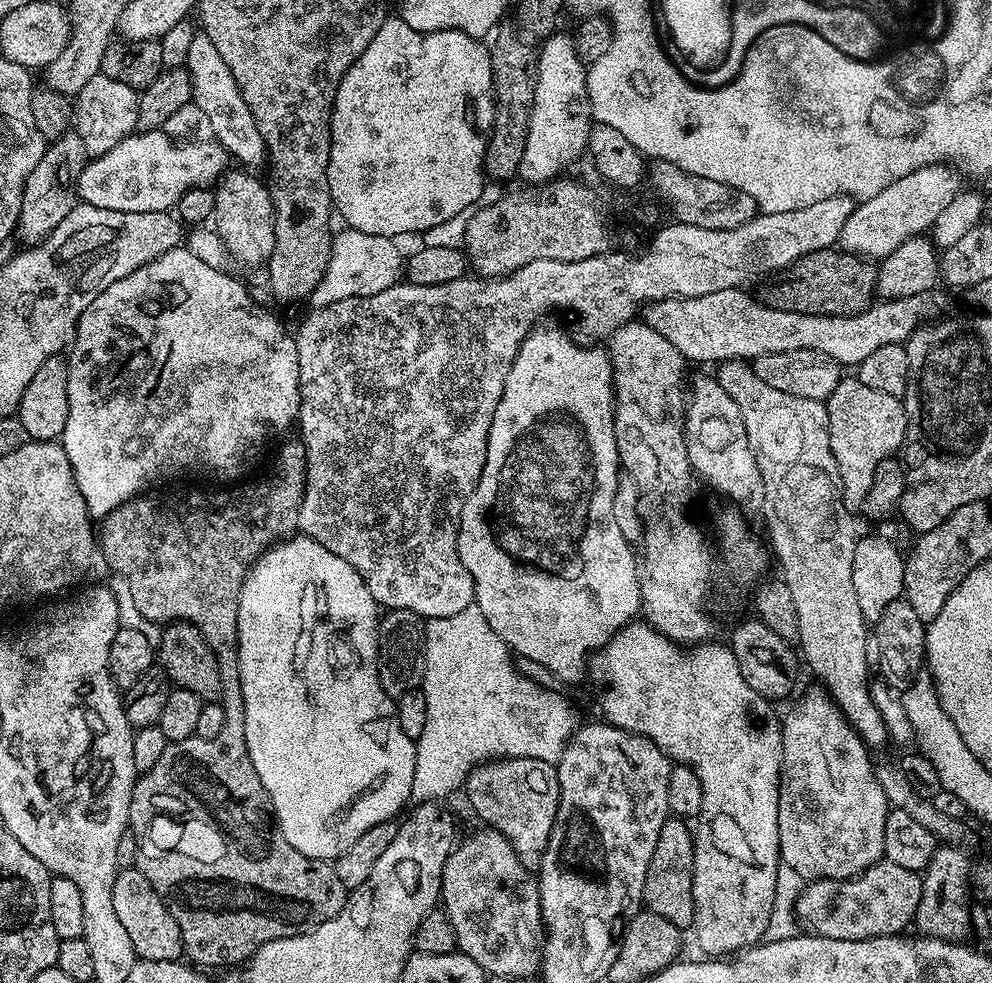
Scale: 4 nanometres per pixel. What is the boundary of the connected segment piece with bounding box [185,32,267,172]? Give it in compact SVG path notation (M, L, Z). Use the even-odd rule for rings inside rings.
M198 32L190 42L189 53L185 68L191 74L193 103L205 111L209 116L210 126L213 127L215 140L227 149L229 155L242 163L245 169L252 172L261 171L267 165L267 148L259 133L250 106L242 99L241 91L234 79L234 74L226 66L226 62L219 57L218 50L210 41L208 35Z

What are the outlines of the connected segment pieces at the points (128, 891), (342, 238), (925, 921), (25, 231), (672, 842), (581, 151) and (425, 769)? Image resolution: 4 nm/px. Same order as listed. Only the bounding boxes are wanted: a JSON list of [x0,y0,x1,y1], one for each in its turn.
[[114,867,184,962],[310,227,406,308],[914,846,972,942],[14,130,89,246],[643,818,694,930],[519,30,593,184],[412,607,578,804]]

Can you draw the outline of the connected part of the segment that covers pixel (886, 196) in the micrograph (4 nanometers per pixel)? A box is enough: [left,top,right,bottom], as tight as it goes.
[839,163,962,262]

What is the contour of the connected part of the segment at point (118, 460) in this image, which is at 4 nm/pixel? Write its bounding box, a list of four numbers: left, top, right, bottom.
[62,254,300,518]

